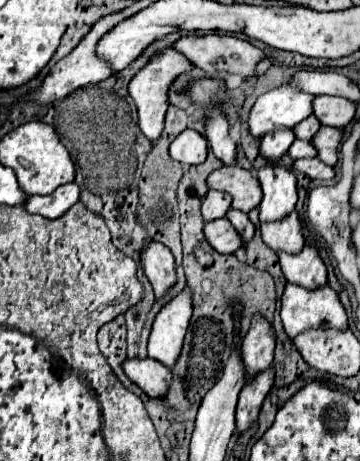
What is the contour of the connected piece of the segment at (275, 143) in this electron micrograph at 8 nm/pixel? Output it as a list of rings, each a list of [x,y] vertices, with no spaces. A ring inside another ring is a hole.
[[[280,128],[276,132],[270,132],[262,138],[262,144],[260,144],[260,152],[268,158],[268,160],[278,160],[284,152],[288,152],[290,144],[296,140],[296,134],[292,128]]]

